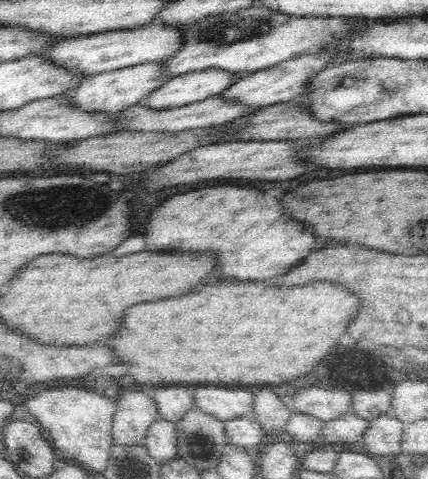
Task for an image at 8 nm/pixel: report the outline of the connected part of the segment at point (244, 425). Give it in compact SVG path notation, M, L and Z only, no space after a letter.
M252 411L243 417L237 417L237 419L223 423L226 440L229 444L241 446L253 455L256 455L262 448L261 439L263 439L265 431L257 422Z

